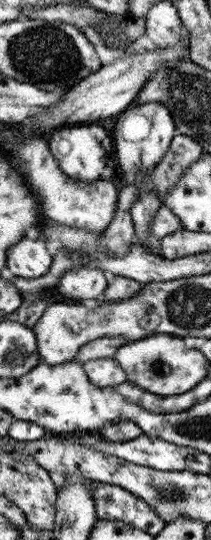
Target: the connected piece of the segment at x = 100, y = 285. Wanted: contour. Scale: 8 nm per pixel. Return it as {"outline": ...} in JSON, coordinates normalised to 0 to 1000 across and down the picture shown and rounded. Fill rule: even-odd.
{"outline":[[[408,493],[341,494],[270,526],[284,544],[332,559],[483,550],[507,535],[502,513],[464,496]]]}

